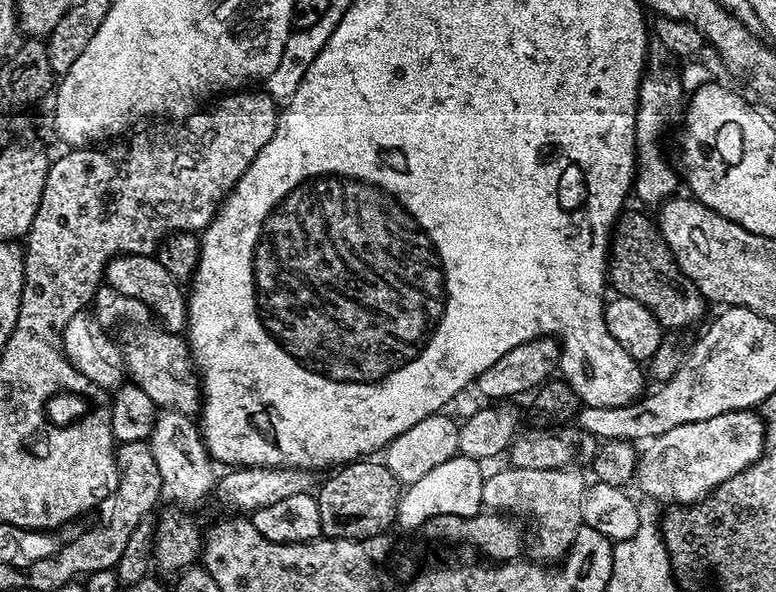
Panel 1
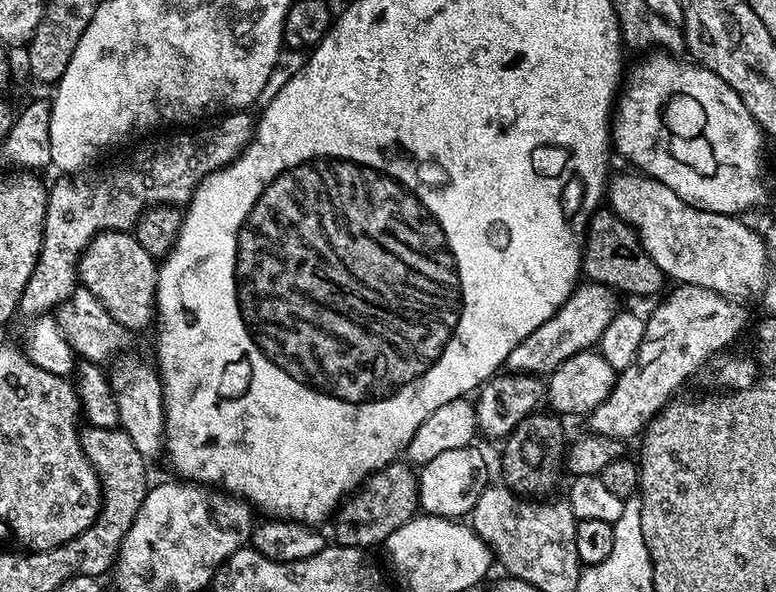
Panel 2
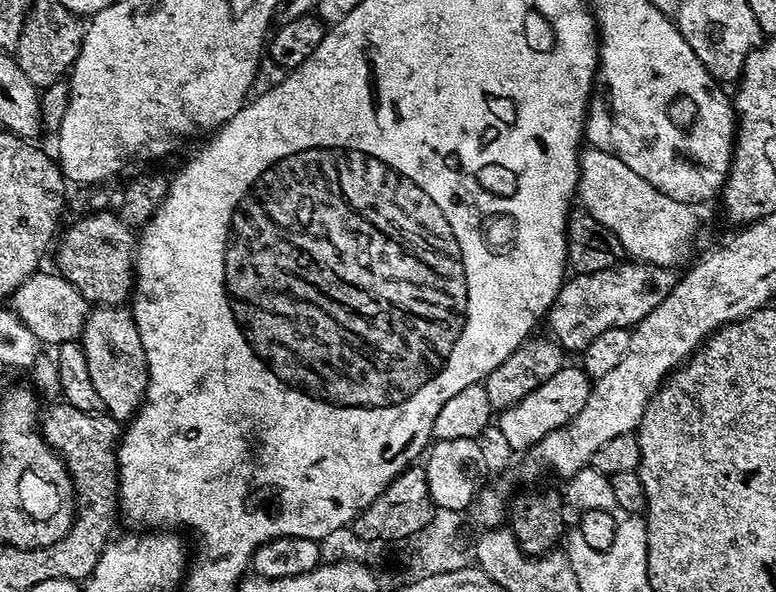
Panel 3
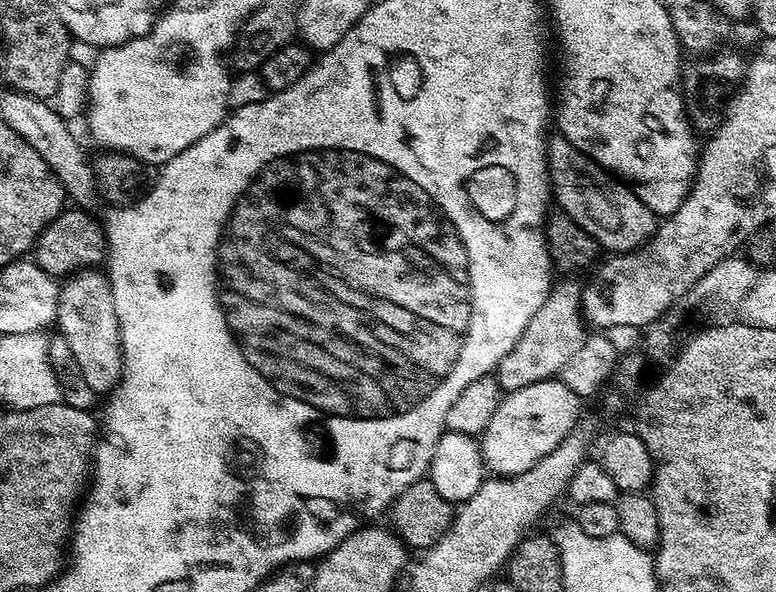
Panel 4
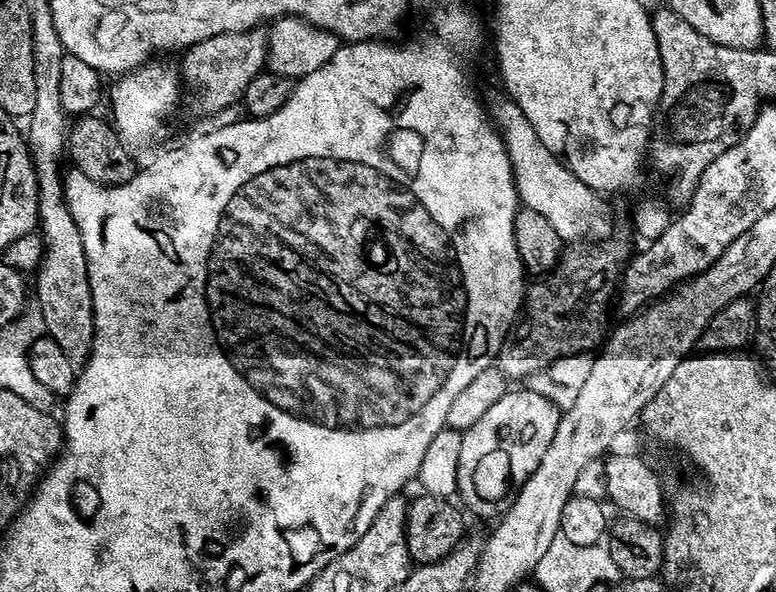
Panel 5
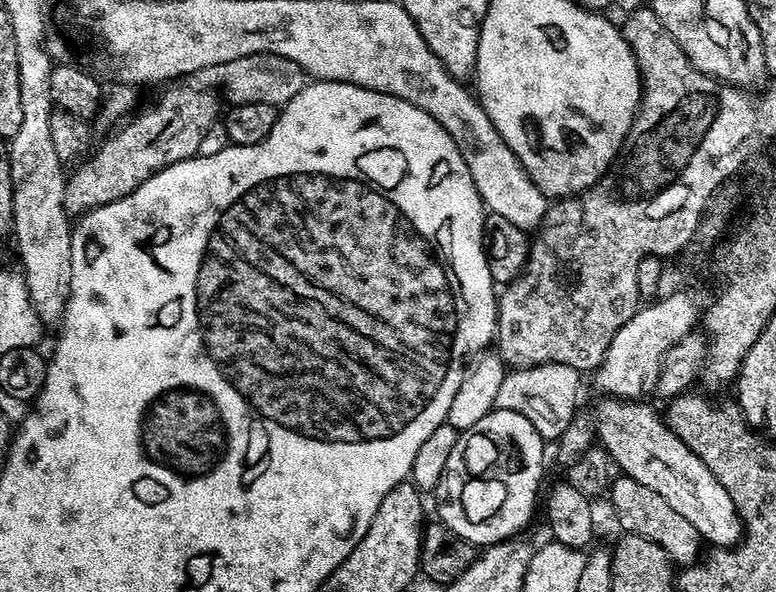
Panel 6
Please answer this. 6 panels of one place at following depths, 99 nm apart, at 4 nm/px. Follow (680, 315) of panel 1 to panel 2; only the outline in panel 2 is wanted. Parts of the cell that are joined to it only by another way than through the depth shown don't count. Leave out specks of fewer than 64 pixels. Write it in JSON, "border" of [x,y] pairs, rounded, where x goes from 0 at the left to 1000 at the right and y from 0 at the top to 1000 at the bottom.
{"border":[[[784,348],[774,350],[758,372],[750,421],[750,459],[762,478],[780,480],[802,497],[849,502],[857,492],[857,463],[830,421],[825,397]]]}

